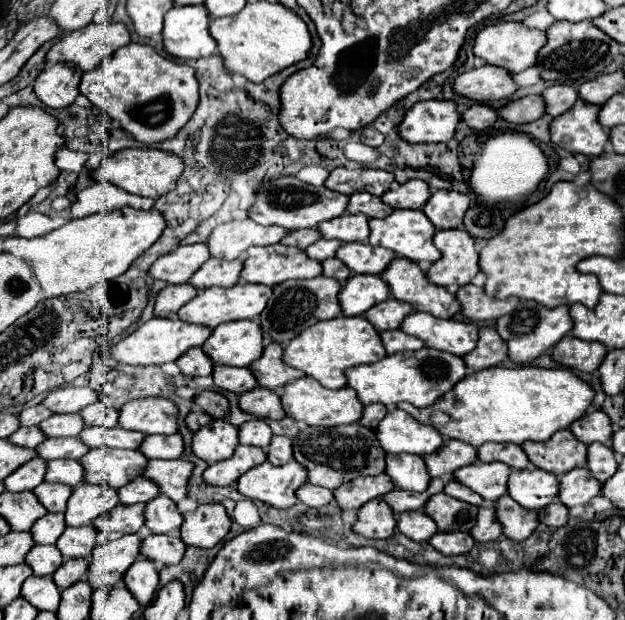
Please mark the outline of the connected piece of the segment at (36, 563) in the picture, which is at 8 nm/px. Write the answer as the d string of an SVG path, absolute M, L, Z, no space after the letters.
M35 544L25 562L31 566L35 576L53 576L55 570L59 568L59 564L63 562L63 558L59 556L59 550L55 546L39 546Z

